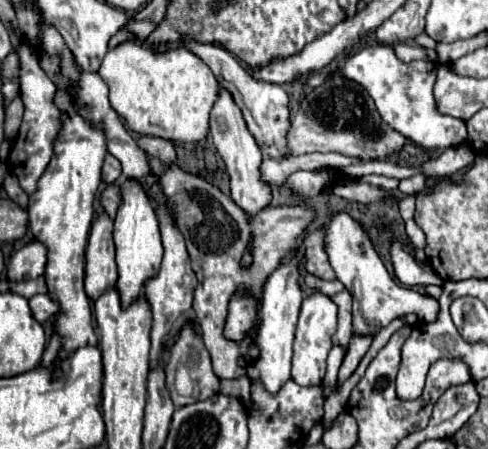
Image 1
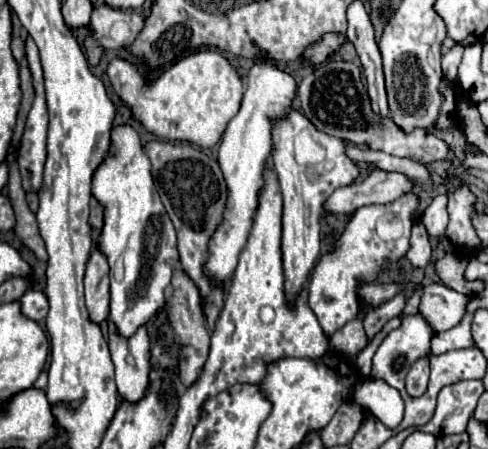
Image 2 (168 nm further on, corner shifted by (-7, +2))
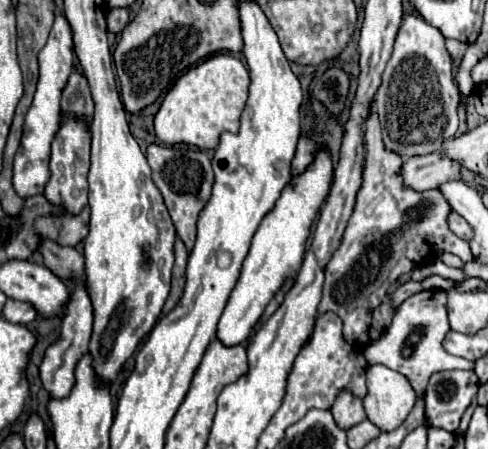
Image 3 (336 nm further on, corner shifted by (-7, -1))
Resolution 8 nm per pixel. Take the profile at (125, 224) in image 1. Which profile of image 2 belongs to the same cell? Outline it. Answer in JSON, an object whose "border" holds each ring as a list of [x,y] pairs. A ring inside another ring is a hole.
{"border":[[[122,125],[112,129],[110,153],[96,169],[92,195],[104,203],[104,227],[98,247],[110,263],[108,319],[116,323],[124,337],[130,337],[164,307],[164,291],[170,285],[174,263],[178,263],[176,231],[154,187],[150,159],[144,155],[140,137],[132,127]]]}

